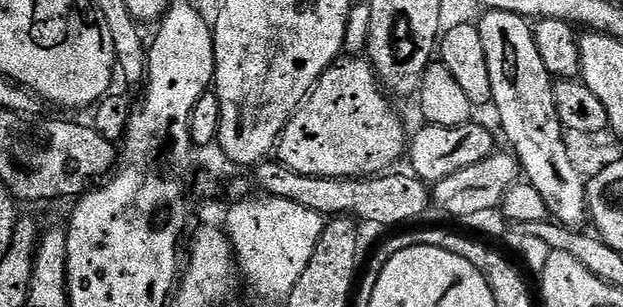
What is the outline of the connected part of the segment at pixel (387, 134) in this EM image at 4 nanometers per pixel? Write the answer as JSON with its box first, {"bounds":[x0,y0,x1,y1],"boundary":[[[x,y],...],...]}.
{"bounds":[276,59,408,178],"boundary":[[[339,59],[314,84],[301,108],[286,124],[276,145],[277,159],[293,172],[324,178],[365,178],[385,173],[408,148],[408,131],[390,109],[369,59]]]}

